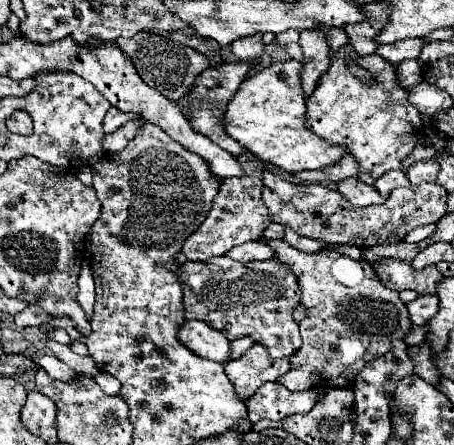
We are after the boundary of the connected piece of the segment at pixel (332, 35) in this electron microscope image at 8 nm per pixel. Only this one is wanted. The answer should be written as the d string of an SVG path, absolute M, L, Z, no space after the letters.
M315 28L315 30L323 32L327 36L329 46L331 46L331 52L337 52L339 48L343 48L343 46L349 44L347 42L347 36L345 36L345 32L341 28Z

